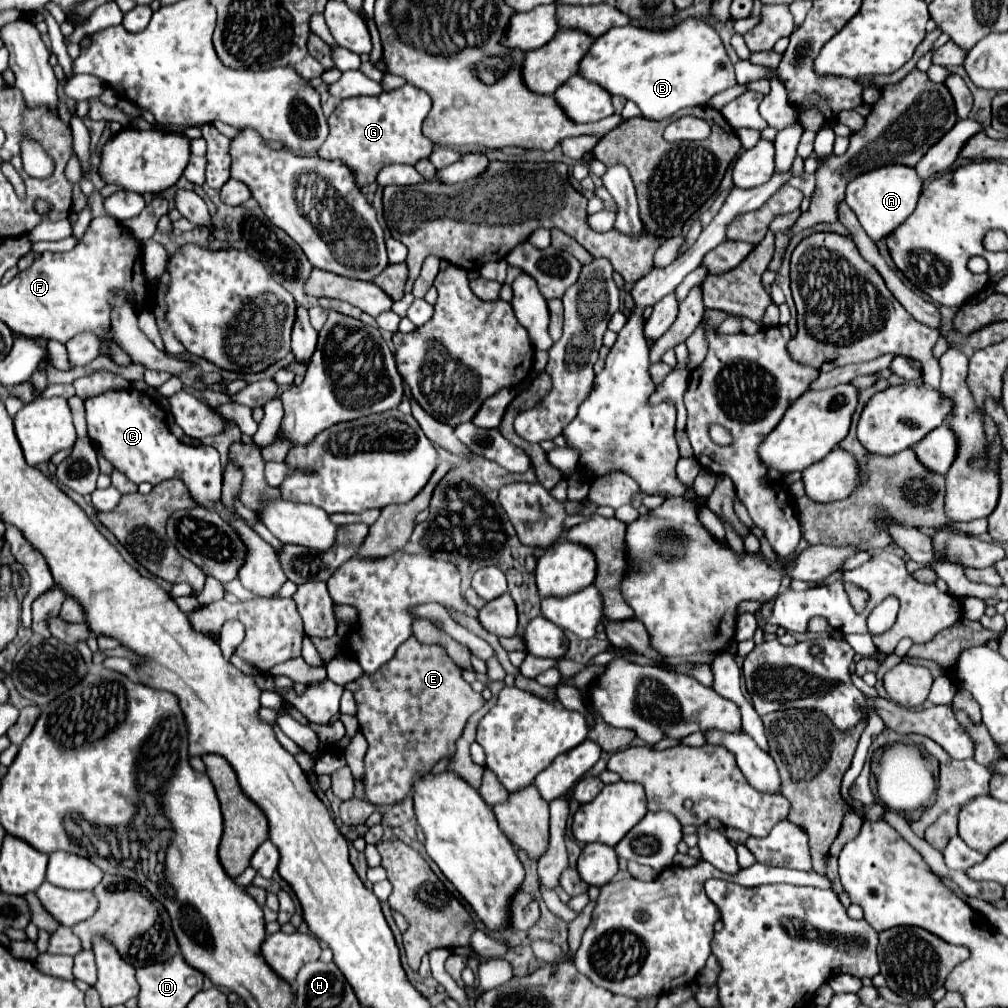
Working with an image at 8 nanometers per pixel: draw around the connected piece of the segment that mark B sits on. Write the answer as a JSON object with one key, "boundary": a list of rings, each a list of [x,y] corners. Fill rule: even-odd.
{"boundary":[[[685,18],[673,28],[667,30],[647,30],[633,24],[613,28],[607,34],[599,36],[591,46],[589,54],[581,60],[579,74],[591,82],[601,84],[609,94],[621,94],[627,100],[633,100],[645,118],[663,120],[689,106],[705,106],[711,96],[735,86],[733,64],[723,48],[723,42],[713,26],[699,18]]]}

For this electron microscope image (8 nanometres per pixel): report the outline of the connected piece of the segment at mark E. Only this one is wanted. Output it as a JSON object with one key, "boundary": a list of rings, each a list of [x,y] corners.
{"boundary":[[[415,638],[403,642],[395,656],[385,666],[381,666],[377,674],[363,674],[345,688],[355,696],[357,720],[365,740],[369,742],[365,756],[365,794],[367,800],[377,806],[401,802],[411,792],[413,782],[421,774],[427,774],[439,760],[453,756],[455,742],[461,736],[467,718],[485,704],[483,696],[473,692],[473,688],[461,678],[461,668],[449,660],[443,646],[425,646]]]}

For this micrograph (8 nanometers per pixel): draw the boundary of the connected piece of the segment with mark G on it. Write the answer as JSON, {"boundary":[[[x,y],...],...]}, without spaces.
{"boundary":[[[405,84],[399,90],[383,92],[379,96],[361,96],[343,100],[329,116],[329,136],[319,148],[319,156],[325,160],[343,160],[355,174],[359,186],[375,182],[377,172],[387,164],[411,164],[429,158],[433,142],[423,136],[421,124],[431,110],[431,98],[413,84]]]}

